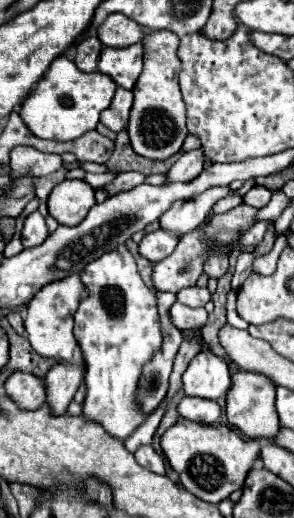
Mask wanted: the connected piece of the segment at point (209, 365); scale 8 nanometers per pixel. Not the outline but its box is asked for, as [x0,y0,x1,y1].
[182,352,230,400]

